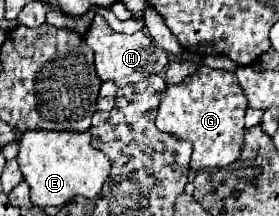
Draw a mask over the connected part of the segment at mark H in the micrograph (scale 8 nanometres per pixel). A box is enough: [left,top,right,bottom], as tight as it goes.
[85,16,169,88]

